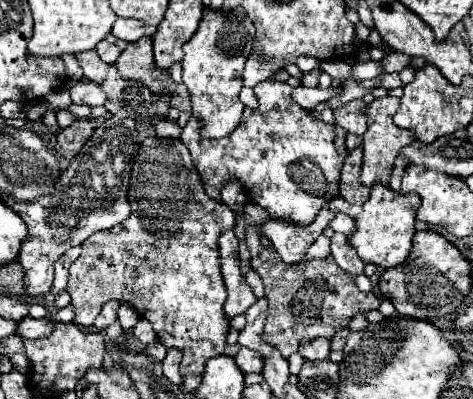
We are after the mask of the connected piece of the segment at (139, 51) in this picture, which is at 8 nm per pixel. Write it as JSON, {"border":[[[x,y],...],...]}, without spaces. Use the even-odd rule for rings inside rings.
{"border":[[[142,37],[134,43],[128,43],[128,47],[122,51],[122,55],[116,61],[116,69],[122,77],[142,81],[148,87],[168,77],[168,71],[158,69],[154,63],[152,37]]]}

